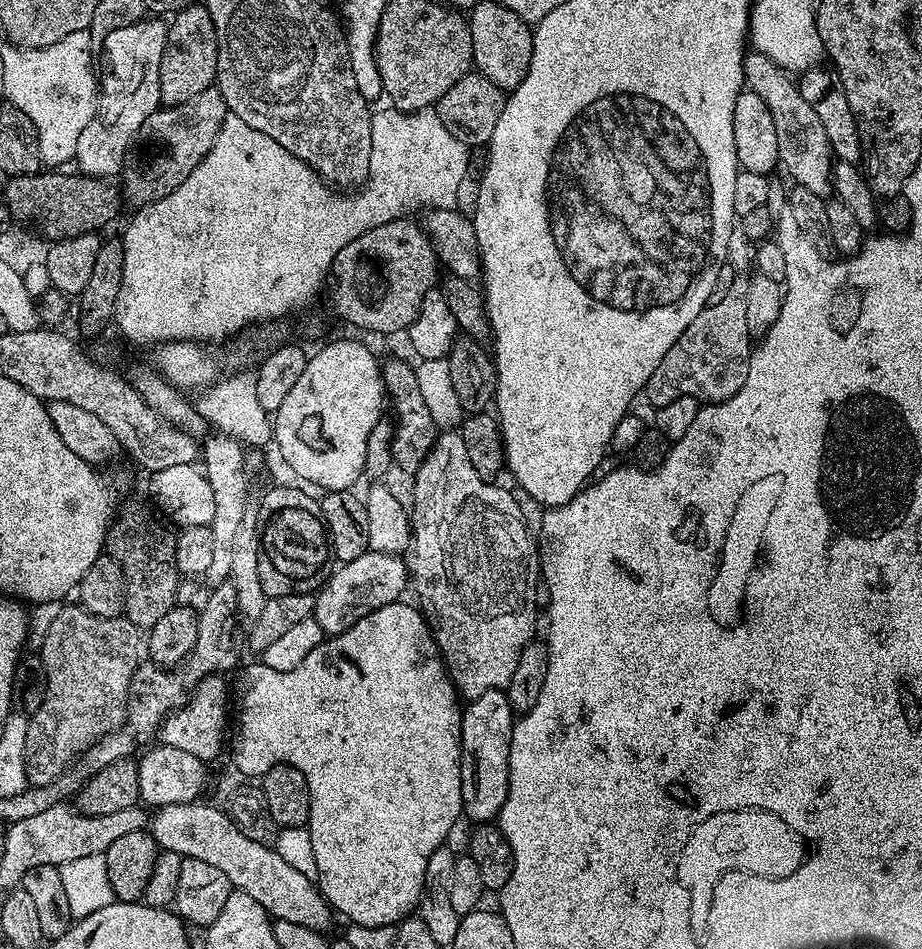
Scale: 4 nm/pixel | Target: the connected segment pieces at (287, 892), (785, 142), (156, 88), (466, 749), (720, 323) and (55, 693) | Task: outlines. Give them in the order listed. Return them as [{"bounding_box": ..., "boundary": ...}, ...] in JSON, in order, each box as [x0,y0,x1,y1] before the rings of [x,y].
[{"bounding_box":[150,803,334,933],"boundary":[[[204,803],[171,804],[155,809],[150,816],[150,831],[157,845],[165,852],[206,862],[222,870],[233,889],[250,894],[258,906],[268,911],[273,921],[295,922],[315,932],[327,933],[334,909],[320,892],[317,881],[309,873],[290,866],[290,862],[286,862],[275,847],[254,842],[254,838],[242,834],[223,807],[215,808],[212,804]]]},{"bounding_box":[744,50,834,198],"boundary":[[[752,50],[744,57],[744,83],[751,92],[758,94],[758,98],[762,98],[762,102],[766,102],[770,118],[774,118],[782,168],[796,179],[795,183],[799,187],[814,190],[814,194],[825,198],[831,197],[834,192],[832,147],[826,138],[822,121],[818,119],[818,114],[814,114],[814,106],[810,106],[810,102],[806,102],[800,93],[797,81],[782,66],[766,58],[766,54]]]},{"bounding_box":[75,18,168,178],"boundary":[[[141,18],[134,24],[108,33],[102,41],[104,64],[108,69],[98,80],[96,113],[78,137],[75,167],[85,176],[116,178],[121,175],[127,156],[138,130],[150,114],[161,107],[160,67],[164,43],[168,40],[165,21],[160,18]]]},{"bounding_box":[460,690,514,822],"boundary":[[[486,690],[478,698],[468,700],[460,718],[460,765],[462,766],[463,815],[475,822],[497,819],[506,802],[510,786],[510,738],[514,713],[507,691]]]},{"bounding_box":[646,275,754,408],"boundary":[[[737,275],[728,292],[703,308],[698,318],[686,326],[678,342],[670,346],[658,370],[654,370],[648,379],[646,397],[652,406],[661,408],[666,406],[666,402],[674,402],[674,398],[683,396],[695,396],[704,402],[719,402],[730,399],[738,394],[738,390],[742,390],[742,382],[746,382],[748,359],[752,357],[754,347],[746,322],[748,282],[747,275]]]},{"bounding_box":[26,603,142,786],"boundary":[[[65,603],[60,613],[48,624],[44,645],[38,649],[40,660],[46,666],[46,698],[38,710],[31,713],[26,730],[26,778],[29,785],[46,786],[62,773],[95,740],[107,732],[115,732],[128,716],[128,691],[134,670],[142,662],[142,629],[121,614],[114,618],[98,618],[80,607],[79,603]]]}]

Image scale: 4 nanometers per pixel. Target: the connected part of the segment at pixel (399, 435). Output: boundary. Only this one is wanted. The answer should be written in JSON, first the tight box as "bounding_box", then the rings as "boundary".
{"bounding_box":[381,358,438,506],"boundary":[[[398,358],[383,361],[381,365],[381,380],[385,393],[390,397],[390,404],[394,406],[394,439],[392,442],[392,457],[390,470],[382,477],[383,487],[398,498],[405,506],[411,505],[414,494],[414,482],[422,462],[427,458],[428,451],[434,446],[438,435],[438,426],[430,414],[430,406],[422,398],[422,390],[418,390],[418,378],[415,367]]]}

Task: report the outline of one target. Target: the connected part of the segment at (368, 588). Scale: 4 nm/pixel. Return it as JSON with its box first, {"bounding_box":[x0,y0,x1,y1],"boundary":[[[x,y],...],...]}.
{"bounding_box":[314,551,410,636],"boundary":[[[366,551],[358,558],[345,560],[339,565],[340,569],[323,581],[322,587],[315,593],[316,610],[314,619],[318,626],[328,636],[336,636],[340,632],[350,630],[354,622],[366,618],[374,610],[378,610],[387,604],[397,603],[404,592],[404,587],[410,584],[410,568],[403,564],[400,556],[389,552]]]}

